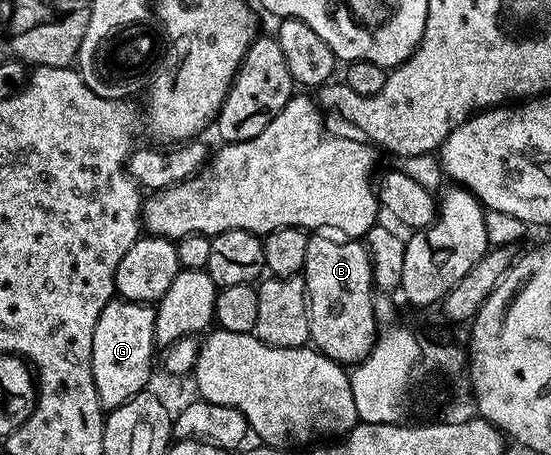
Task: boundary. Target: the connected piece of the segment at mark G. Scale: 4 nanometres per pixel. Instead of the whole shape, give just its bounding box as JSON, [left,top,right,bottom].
[92,297,158,409]

